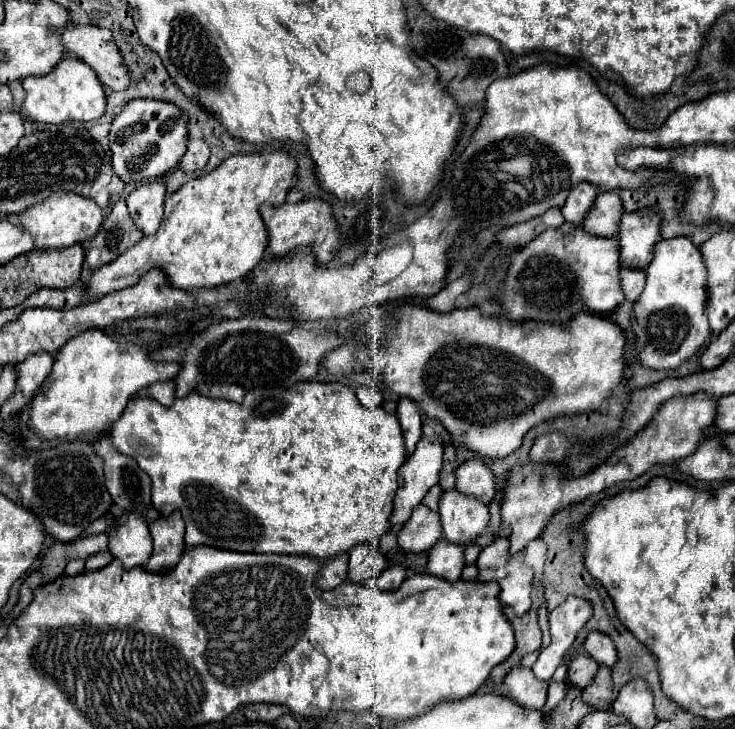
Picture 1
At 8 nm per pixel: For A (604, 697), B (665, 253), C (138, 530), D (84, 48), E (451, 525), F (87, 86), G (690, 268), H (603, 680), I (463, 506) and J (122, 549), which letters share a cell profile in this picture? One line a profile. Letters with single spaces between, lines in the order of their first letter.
A H
B G
C J
D
E I
F

